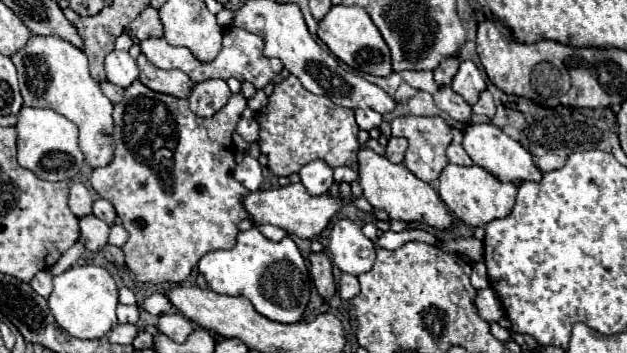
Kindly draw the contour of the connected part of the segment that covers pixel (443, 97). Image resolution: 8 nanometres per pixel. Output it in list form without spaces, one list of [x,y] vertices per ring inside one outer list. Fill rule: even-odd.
[[[450,86],[438,88],[434,92],[434,102],[438,104],[440,110],[448,112],[460,124],[468,124],[472,120],[472,106],[468,106],[462,100],[462,96],[458,96]]]

